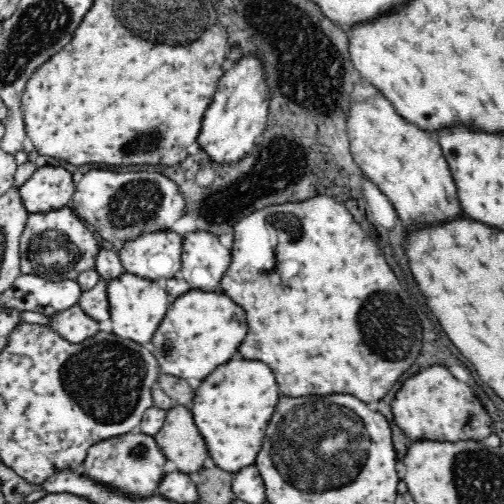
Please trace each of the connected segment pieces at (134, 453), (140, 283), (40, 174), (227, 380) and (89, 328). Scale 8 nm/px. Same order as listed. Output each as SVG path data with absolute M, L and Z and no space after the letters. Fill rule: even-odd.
M139 431L112 436L92 444L82 466L86 478L90 478L100 486L108 486L110 490L124 494L122 498L130 499L130 502L149 499L158 494L165 476L172 469L165 455L165 448L161 447L157 437Z
M125 272L122 276L109 281L108 296L110 301L112 332L128 340L149 346L153 336L161 327L161 322L172 302L166 290L167 280L150 281ZM150 342L150 344L148 344Z
M63 167L37 168L18 191L30 215L45 215L60 210L73 199L74 175Z
M230 360L230 364L224 364L218 372L214 371L214 376L201 383L190 410L210 444L210 454L217 466L235 474L256 462L278 400L280 388L276 376L260 360Z
M79 304L50 317L52 318L50 326L57 329L72 344L80 344L101 331L100 322L84 312Z

